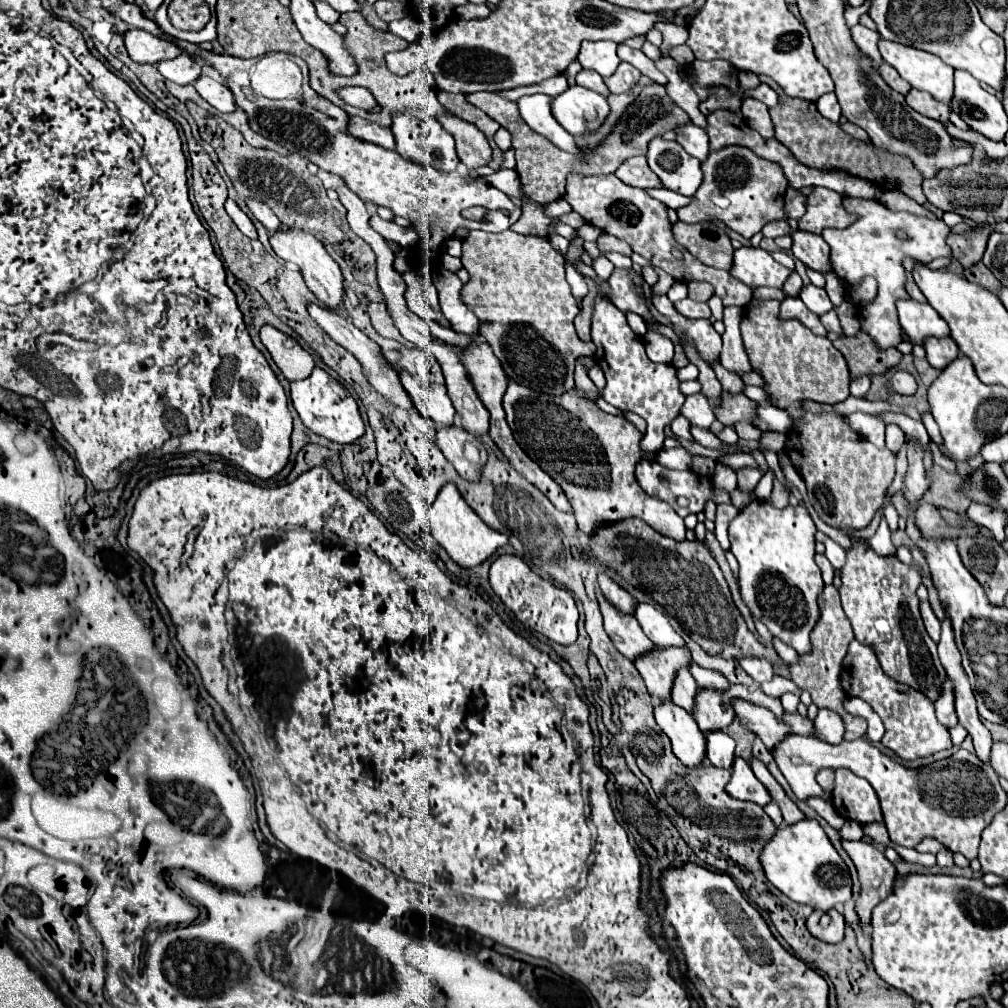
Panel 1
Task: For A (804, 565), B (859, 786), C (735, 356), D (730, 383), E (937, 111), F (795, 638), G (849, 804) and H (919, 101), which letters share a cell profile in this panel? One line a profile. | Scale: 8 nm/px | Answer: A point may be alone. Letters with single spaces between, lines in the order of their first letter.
A F
B G
C
D
E H

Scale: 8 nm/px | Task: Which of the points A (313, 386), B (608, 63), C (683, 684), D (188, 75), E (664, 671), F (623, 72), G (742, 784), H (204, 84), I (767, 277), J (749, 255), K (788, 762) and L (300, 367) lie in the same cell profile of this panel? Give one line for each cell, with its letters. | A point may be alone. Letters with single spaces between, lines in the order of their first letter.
A
B
C
D
E
F
G
H
I J
K
L

